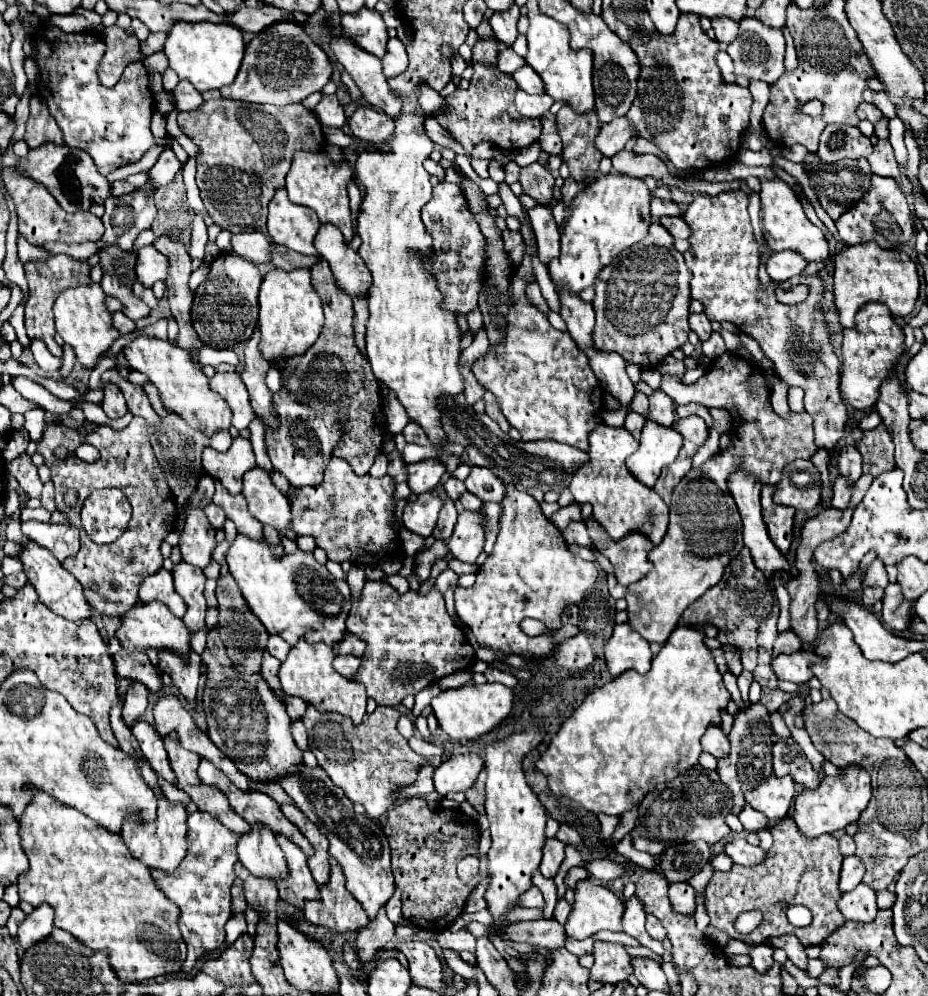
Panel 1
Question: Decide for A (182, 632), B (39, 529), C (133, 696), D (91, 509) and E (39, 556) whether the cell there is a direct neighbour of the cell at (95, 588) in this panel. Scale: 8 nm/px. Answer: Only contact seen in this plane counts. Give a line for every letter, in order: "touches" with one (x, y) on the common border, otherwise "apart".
A: touches (129, 610)
B: touches (78, 540)
C: apart
D: touches (128, 523)
E: touches (77, 581)

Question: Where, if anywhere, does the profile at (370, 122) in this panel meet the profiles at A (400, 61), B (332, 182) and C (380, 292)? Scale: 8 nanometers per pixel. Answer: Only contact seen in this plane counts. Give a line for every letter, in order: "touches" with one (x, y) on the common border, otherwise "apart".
A: apart
B: apart
C: touches (393, 132)

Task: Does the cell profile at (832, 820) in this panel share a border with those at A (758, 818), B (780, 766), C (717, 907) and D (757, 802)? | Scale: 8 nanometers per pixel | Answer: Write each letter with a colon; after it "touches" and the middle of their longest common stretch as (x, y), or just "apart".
A: apart
B: touches (813, 789)
C: touches (806, 835)
D: touches (792, 805)

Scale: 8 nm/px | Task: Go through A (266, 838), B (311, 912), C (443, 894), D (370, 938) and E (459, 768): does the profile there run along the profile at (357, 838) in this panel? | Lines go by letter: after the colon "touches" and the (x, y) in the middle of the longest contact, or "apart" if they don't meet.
A: apart
B: touches (349, 891)
C: touches (390, 853)
D: touches (377, 913)
E: apart

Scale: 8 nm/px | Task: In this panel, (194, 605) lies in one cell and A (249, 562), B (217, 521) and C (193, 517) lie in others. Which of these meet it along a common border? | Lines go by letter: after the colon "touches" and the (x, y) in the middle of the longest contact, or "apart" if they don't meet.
A: apart
B: apart
C: touches (191, 564)

